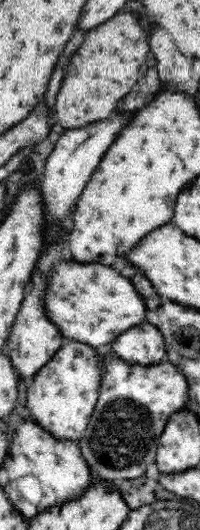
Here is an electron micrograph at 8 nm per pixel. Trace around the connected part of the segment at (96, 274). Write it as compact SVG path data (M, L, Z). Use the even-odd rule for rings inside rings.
M62 260L47 277L43 302L45 302L45 316L49 316L49 320L57 326L64 339L79 341L98 350L109 348L121 332L143 325L146 321L143 296L137 293L133 283L127 277L119 275L115 269L103 267L99 263L85 265L73 260Z

